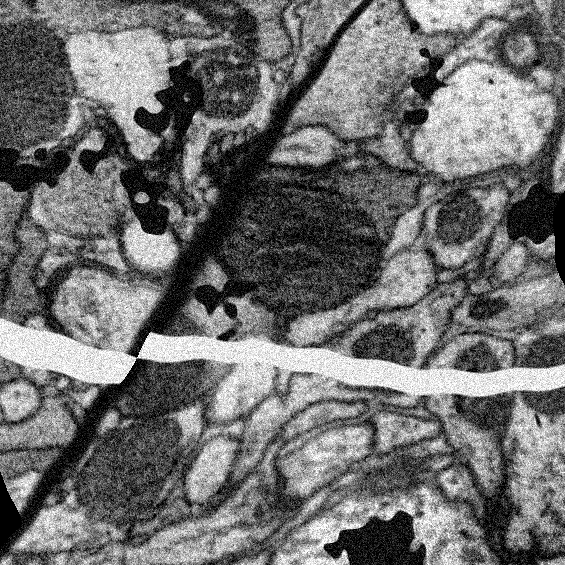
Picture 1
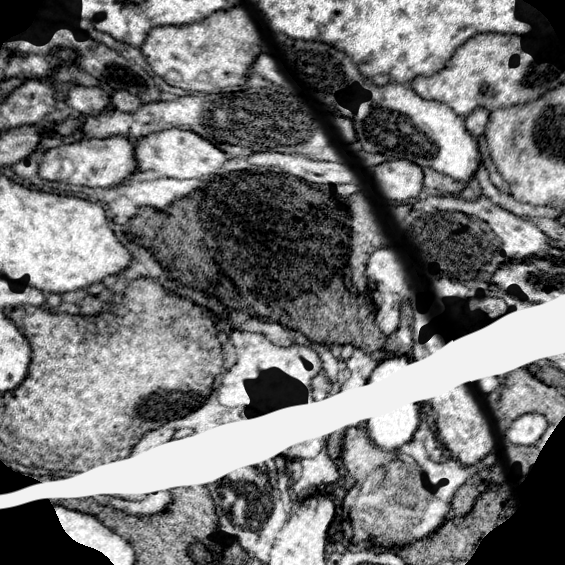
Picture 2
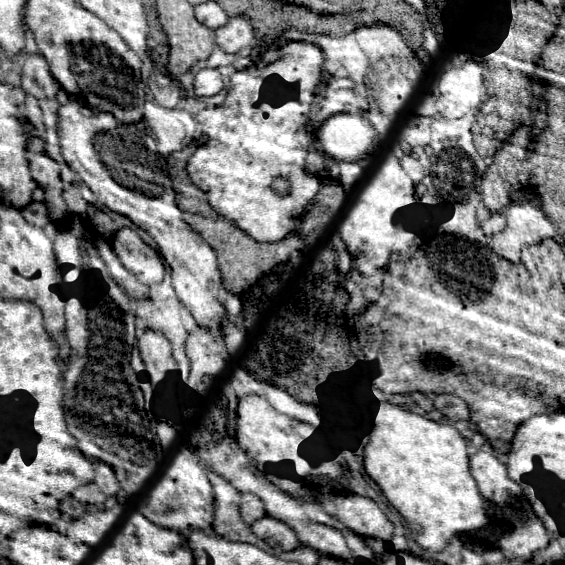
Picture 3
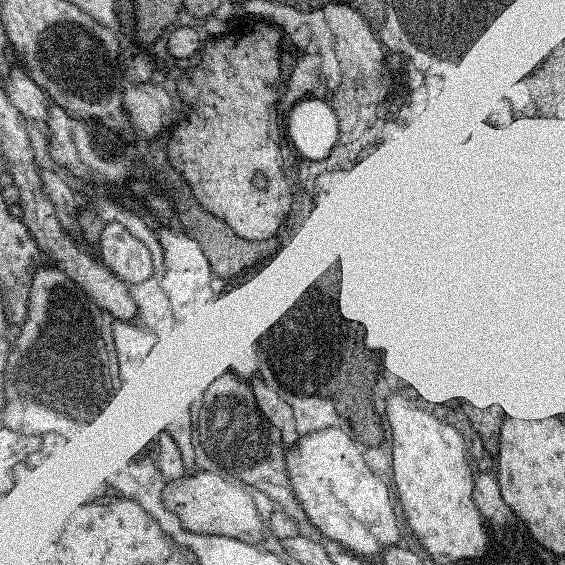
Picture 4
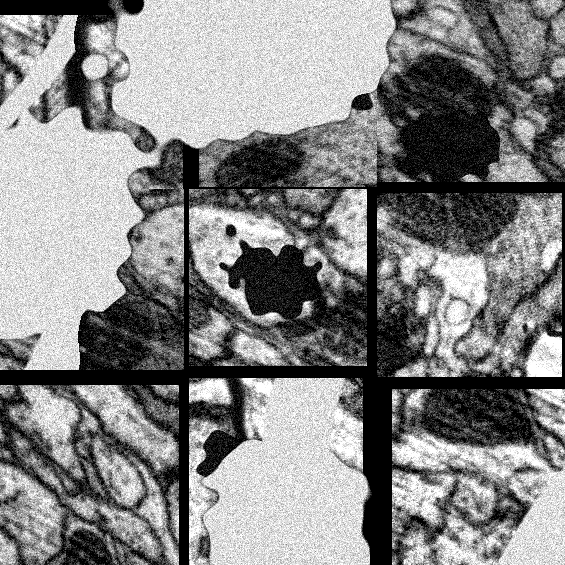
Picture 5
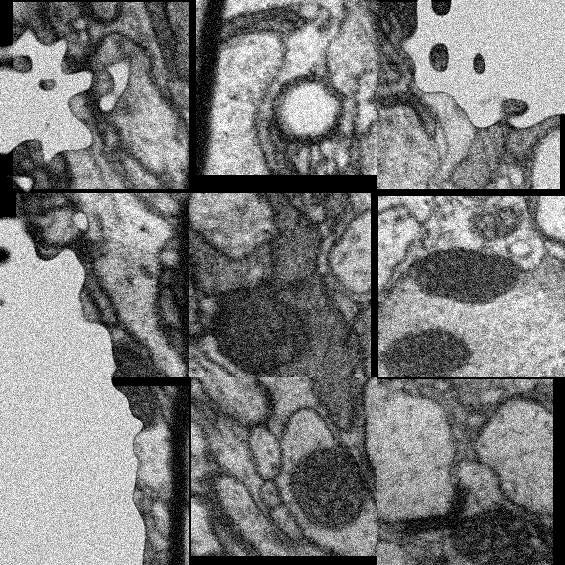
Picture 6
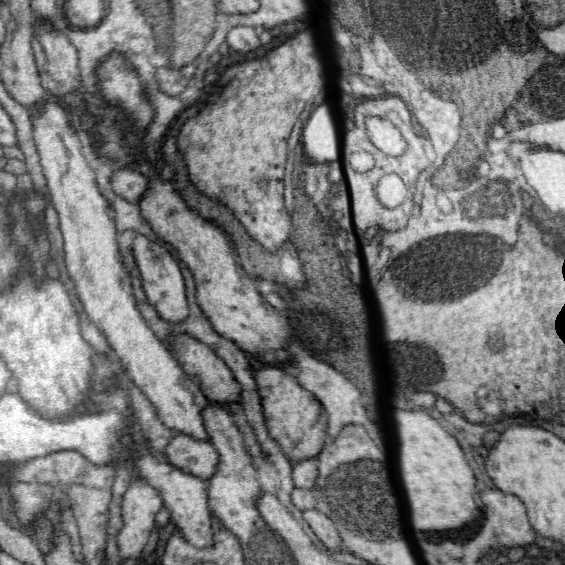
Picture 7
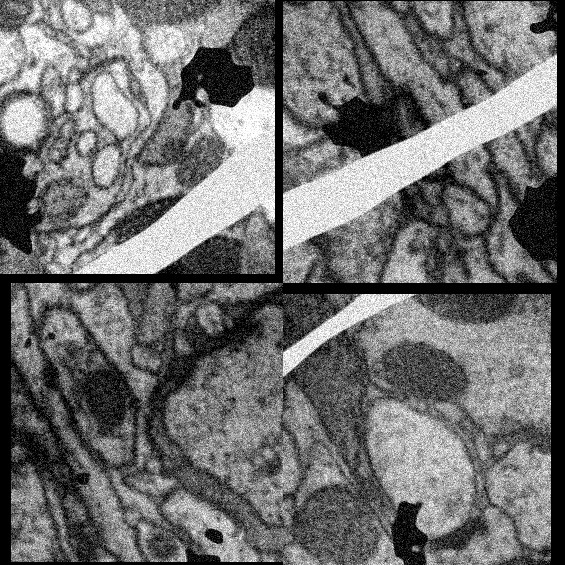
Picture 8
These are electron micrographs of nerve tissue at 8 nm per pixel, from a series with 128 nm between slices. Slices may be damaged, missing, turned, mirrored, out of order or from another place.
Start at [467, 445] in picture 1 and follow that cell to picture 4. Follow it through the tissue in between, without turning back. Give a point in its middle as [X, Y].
[207, 505]

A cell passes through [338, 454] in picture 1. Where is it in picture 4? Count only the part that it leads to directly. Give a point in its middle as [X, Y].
[136, 345]

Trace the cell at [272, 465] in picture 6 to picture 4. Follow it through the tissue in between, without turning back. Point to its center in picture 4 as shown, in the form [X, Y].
[280, 411]

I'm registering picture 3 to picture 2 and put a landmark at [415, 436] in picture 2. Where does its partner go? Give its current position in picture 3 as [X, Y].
[340, 108]

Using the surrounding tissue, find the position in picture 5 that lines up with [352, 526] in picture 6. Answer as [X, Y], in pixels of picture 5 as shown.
[214, 338]

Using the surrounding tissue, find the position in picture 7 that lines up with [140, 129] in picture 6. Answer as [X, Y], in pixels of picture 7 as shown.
[113, 116]

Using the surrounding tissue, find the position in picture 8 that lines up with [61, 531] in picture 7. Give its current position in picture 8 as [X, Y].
[339, 262]

